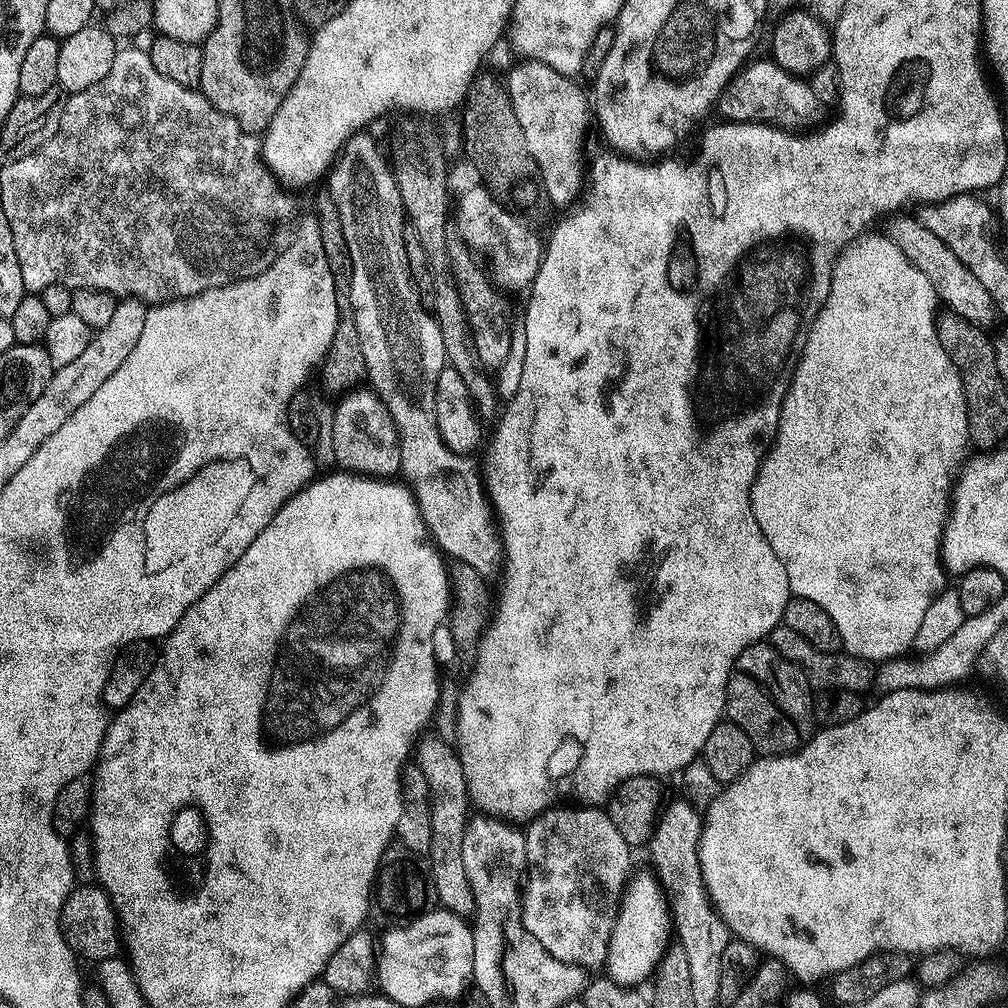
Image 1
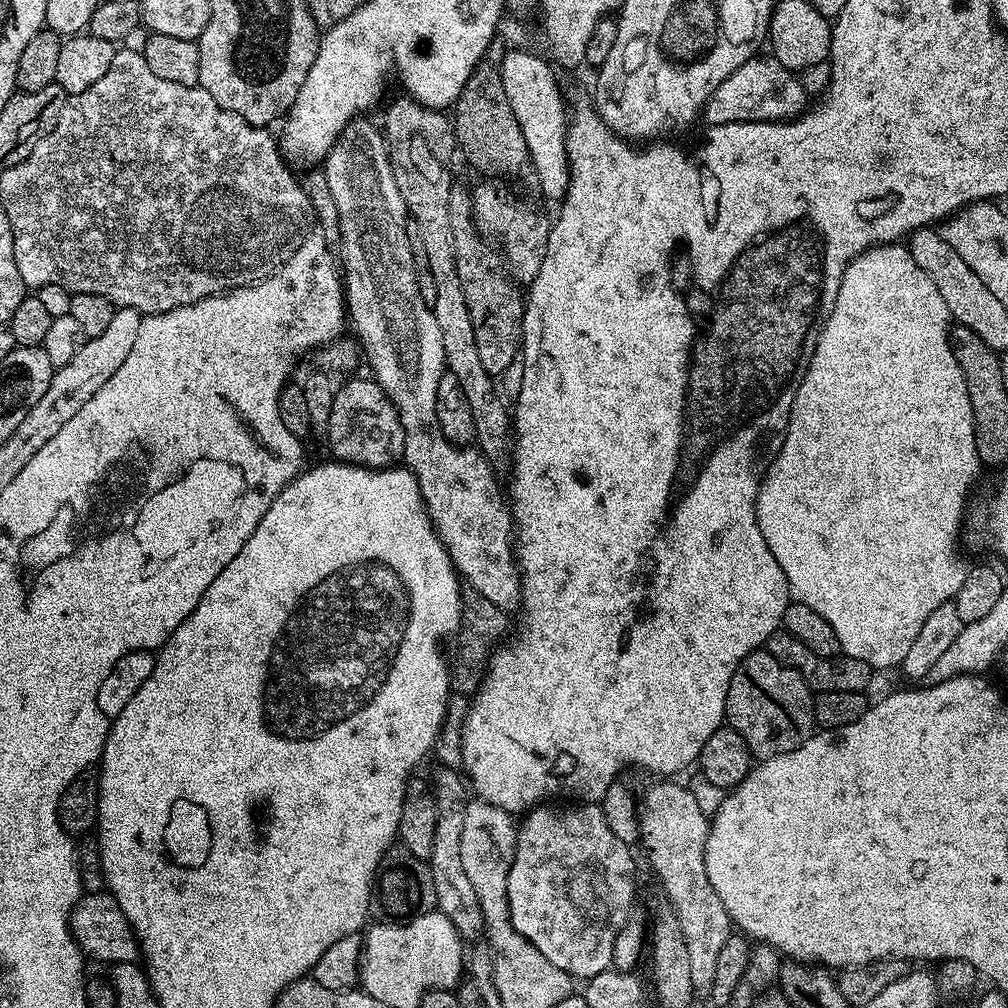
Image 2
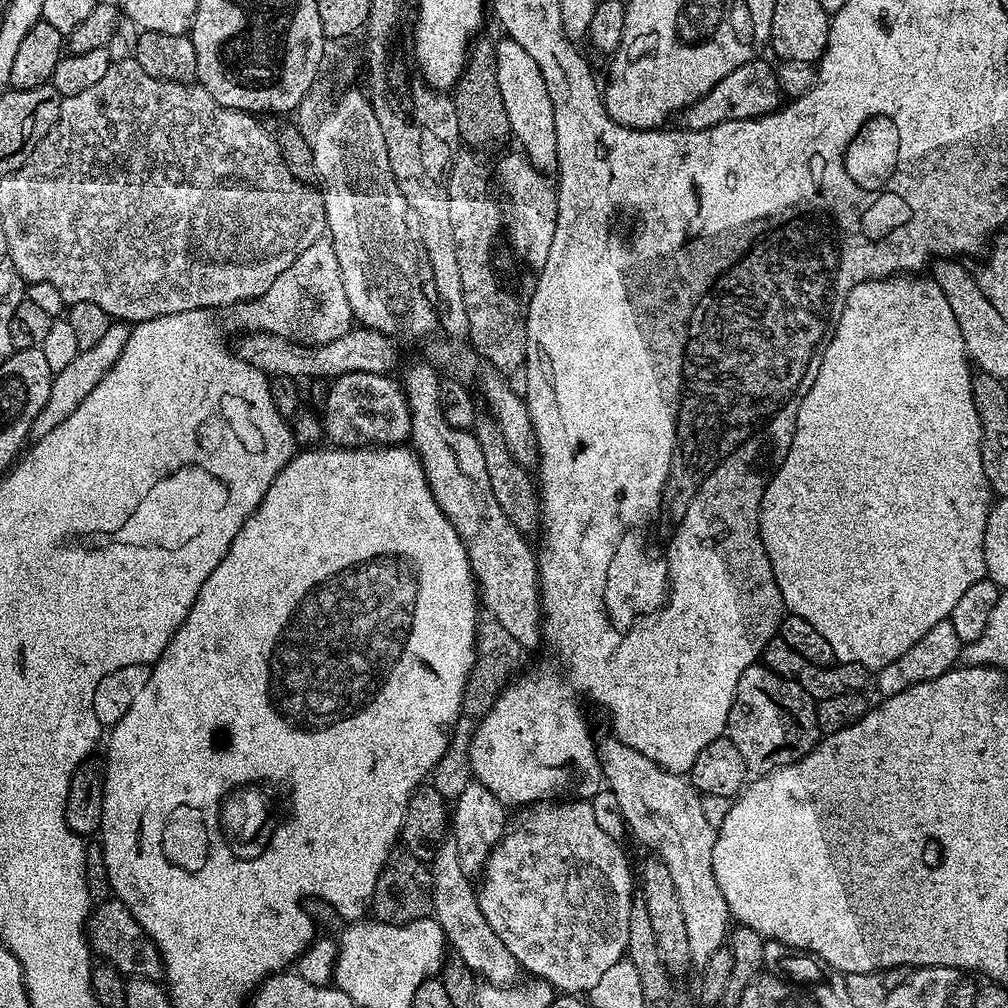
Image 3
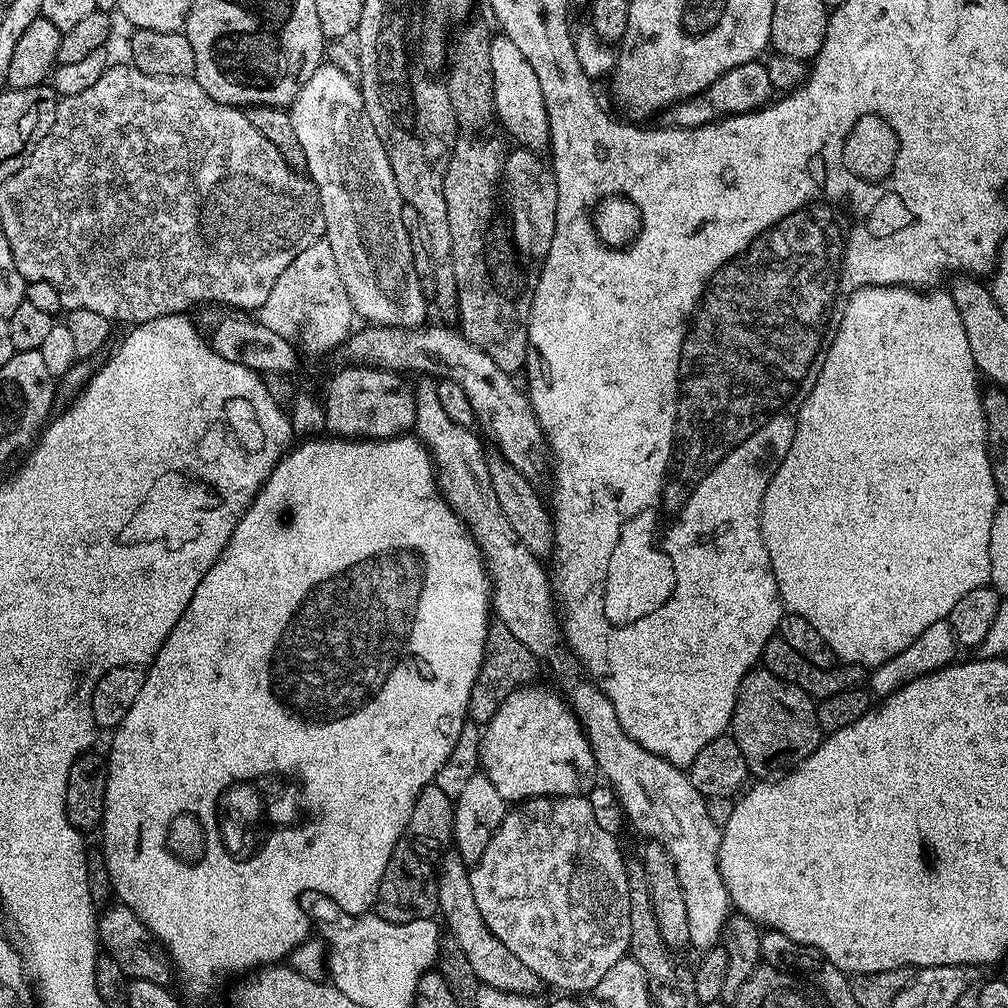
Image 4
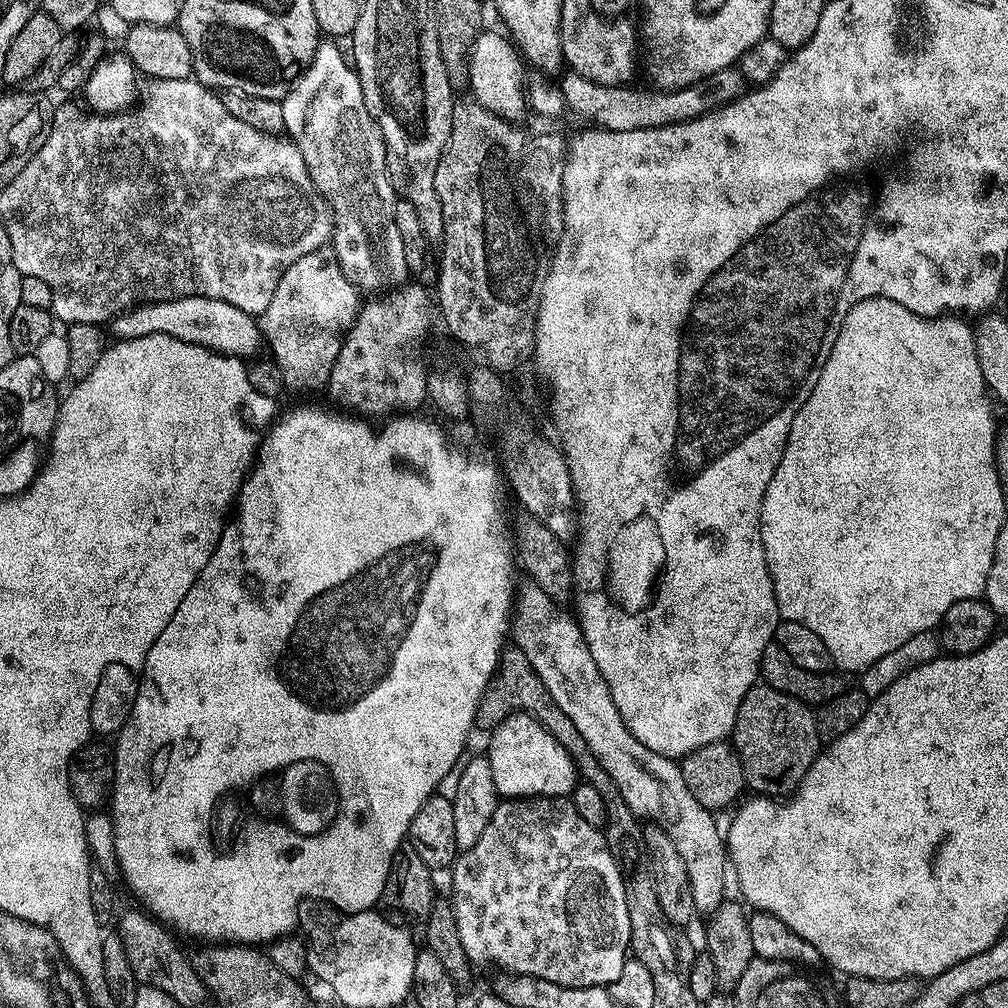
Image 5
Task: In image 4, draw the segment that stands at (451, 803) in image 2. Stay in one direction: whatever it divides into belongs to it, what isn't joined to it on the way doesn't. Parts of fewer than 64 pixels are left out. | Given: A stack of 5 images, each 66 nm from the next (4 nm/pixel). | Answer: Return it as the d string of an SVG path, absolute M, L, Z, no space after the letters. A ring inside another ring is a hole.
M456 854L445 856L439 865L436 878L438 912L441 917L444 915L442 924L447 935L455 939L462 953L466 954L471 969L483 987L502 990L515 996L536 996L539 988L542 988L538 974L522 966L522 962L518 962L518 958L514 958L514 954L510 954L510 950L506 950L506 946L502 946L502 942L498 942L498 938L494 938L482 922L482 916L478 914L478 904L474 902L474 890L470 890L468 873L465 861Z

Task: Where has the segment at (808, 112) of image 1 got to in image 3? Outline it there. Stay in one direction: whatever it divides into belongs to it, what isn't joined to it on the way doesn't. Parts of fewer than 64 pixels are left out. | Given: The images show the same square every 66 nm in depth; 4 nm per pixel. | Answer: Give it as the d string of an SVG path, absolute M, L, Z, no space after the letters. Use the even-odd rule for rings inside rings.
M763 58L745 60L732 68L730 74L722 78L722 82L711 85L707 92L700 93L697 100L693 100L690 107L683 109L683 127L687 131L710 130L710 126L718 126L722 122L735 120L757 120L759 116L769 116L781 107L782 93L778 86L776 69Z

